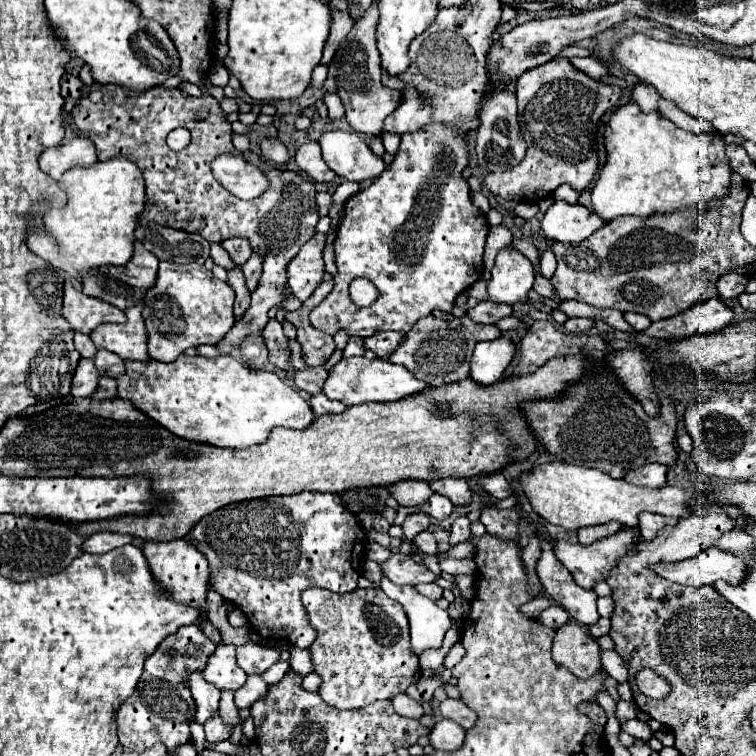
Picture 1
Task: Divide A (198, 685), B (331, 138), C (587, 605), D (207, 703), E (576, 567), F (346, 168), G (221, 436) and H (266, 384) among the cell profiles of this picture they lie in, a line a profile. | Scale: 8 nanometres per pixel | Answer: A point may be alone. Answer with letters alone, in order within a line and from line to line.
A D
B F
C
E
G H

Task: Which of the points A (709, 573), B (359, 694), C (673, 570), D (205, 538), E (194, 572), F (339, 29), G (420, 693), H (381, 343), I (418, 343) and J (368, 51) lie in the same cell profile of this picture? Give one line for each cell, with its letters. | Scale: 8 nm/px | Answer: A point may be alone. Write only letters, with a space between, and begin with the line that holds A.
A C
B
D
E
F
G
H
I
J

